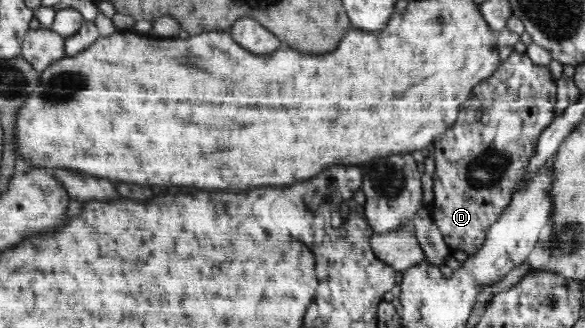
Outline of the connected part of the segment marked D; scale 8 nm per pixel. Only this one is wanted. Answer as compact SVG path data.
M513 51L508 58L503 61L496 71L486 80L480 82L476 87L472 88L471 96L461 105L459 114L457 115L456 121L443 133L442 136L436 138L433 144L435 145L434 159L436 172L434 173L434 204L429 208L432 218L435 220L439 231L444 237L446 246L449 248L451 253L457 251L463 251L464 253L473 254L484 245L484 241L487 240L488 231L491 225L501 217L502 213L507 209L508 205L511 204L512 197L522 185L524 177L527 176L527 172L530 168L530 161L534 157L535 153L538 152L538 141L544 131L548 127L548 124L556 118L556 92L557 85L554 85L552 77L550 77L550 71L544 69L544 67L536 67L532 63L532 60L528 58L526 52L515 52Z

